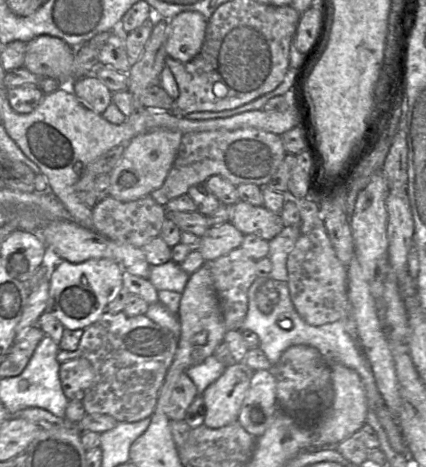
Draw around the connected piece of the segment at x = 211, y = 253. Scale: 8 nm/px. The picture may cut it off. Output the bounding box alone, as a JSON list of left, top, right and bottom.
[200,222,245,262]

